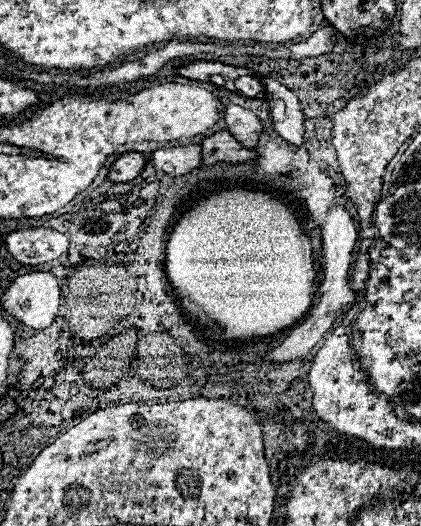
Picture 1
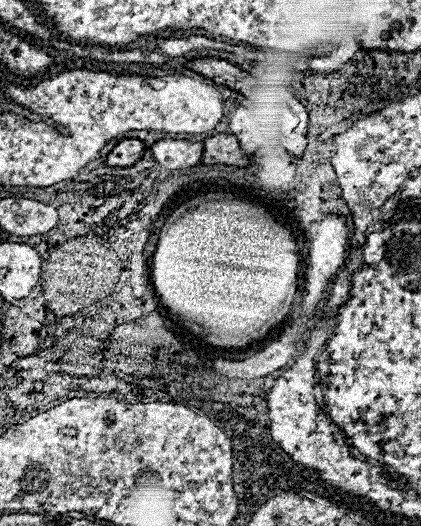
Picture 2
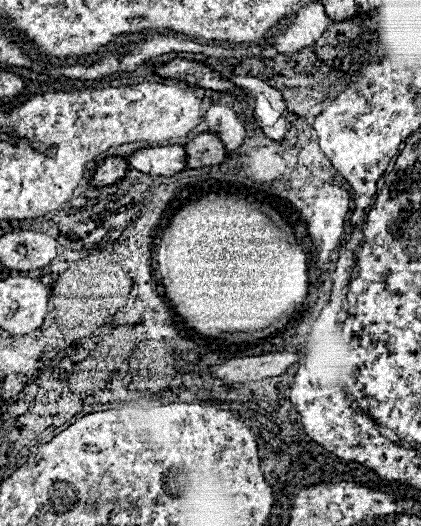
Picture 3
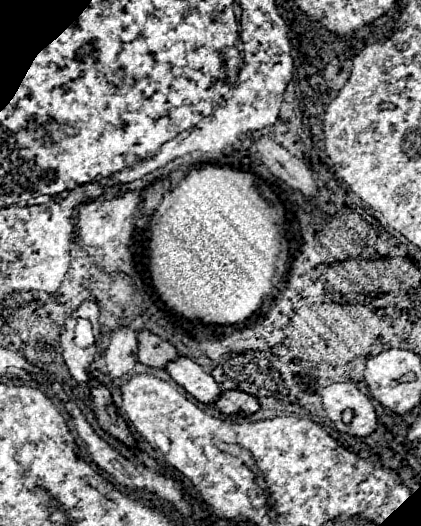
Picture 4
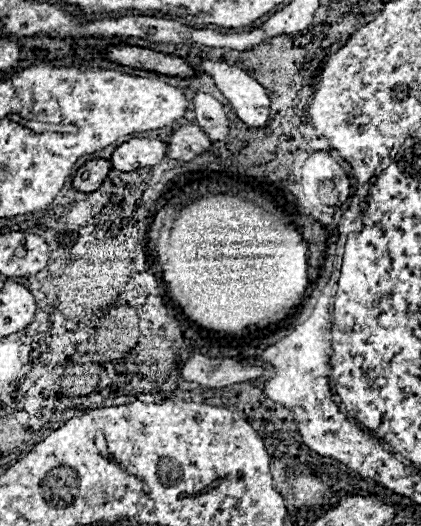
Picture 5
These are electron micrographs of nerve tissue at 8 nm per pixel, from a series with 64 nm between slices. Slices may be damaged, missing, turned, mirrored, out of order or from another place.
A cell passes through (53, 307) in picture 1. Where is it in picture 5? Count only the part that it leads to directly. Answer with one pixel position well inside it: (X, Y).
(1, 308)

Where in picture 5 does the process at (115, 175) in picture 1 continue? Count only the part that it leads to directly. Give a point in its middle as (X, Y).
(90, 177)

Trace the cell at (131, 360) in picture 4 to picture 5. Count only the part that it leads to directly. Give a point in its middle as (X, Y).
(210, 115)

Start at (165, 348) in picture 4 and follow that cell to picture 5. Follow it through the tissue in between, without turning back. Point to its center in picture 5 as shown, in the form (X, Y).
(190, 141)

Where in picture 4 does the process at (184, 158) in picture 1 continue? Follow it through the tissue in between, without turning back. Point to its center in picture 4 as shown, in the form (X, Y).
(185, 370)

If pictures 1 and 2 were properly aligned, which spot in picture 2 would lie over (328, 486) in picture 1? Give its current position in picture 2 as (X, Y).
(286, 514)

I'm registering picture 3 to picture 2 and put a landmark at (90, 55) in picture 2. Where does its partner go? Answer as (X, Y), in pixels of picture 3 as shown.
(66, 80)

